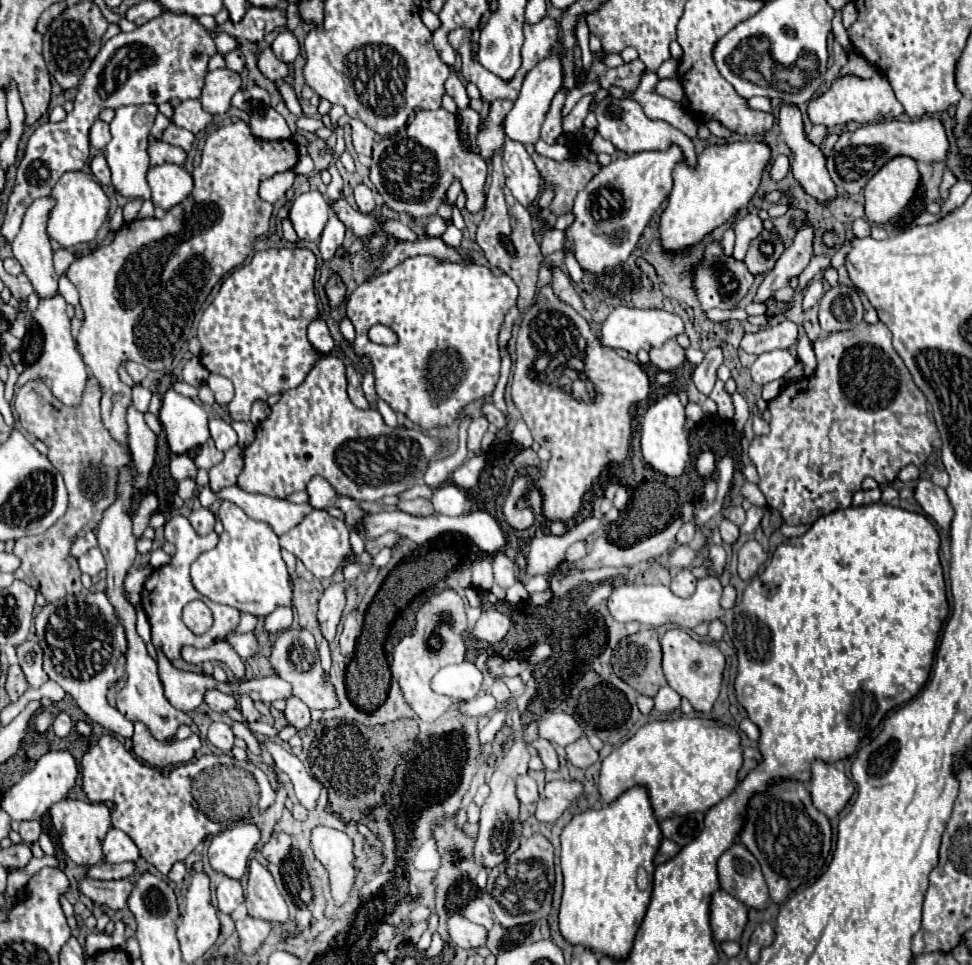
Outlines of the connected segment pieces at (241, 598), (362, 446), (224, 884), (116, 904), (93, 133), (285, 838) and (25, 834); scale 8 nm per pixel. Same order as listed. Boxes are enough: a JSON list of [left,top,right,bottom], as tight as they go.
[[192,502,292,618],[238,356,448,502],[216,876,244,914],[80,880,132,910],[90,120,112,150],[262,834,292,866],[20,820,40,844]]

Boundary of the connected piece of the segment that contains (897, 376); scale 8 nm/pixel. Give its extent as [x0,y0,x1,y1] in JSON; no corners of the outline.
[750,322,940,524]

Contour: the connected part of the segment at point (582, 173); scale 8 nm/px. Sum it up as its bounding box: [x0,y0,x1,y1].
[532,134,600,216]

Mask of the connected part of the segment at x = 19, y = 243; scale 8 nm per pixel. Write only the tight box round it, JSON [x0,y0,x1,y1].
[12,196,58,296]

